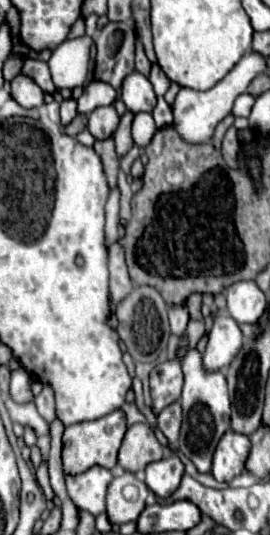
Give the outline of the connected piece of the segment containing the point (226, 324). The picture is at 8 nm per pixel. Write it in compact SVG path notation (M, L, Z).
M218 314L214 318L214 326L208 332L206 350L202 354L202 366L206 372L216 372L234 360L238 350L242 348L242 332L234 318L226 314Z

